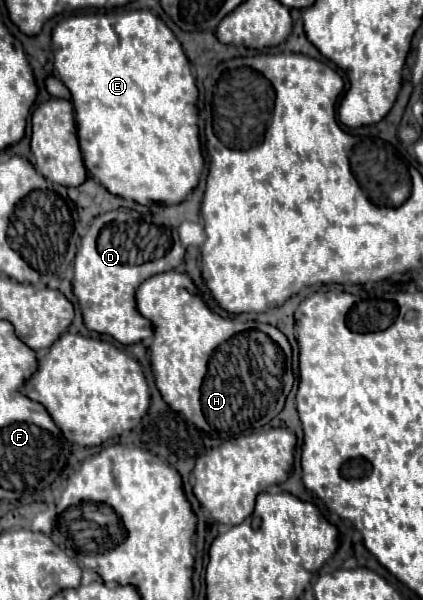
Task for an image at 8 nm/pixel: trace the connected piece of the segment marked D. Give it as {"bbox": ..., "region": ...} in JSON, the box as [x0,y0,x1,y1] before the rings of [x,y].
{"bbox":[74,208,186,344],"region":[[[118,208],[94,220],[74,264],[74,294],[78,296],[84,324],[98,334],[110,334],[120,344],[134,344],[154,336],[150,320],[136,310],[136,288],[154,274],[176,270],[186,248],[170,222],[158,220],[152,212]]]}

